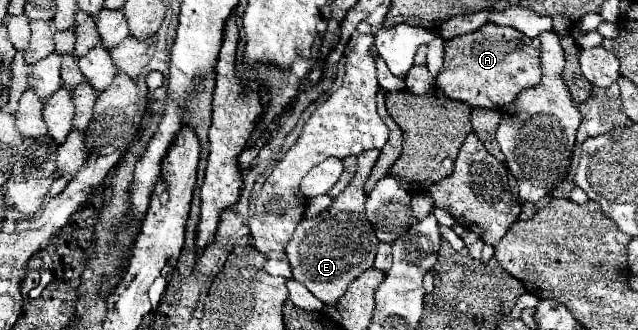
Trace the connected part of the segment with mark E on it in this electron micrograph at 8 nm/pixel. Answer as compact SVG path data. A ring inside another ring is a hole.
M366 150L358 154L358 170L354 180L334 199L330 208L314 218L304 218L286 246L286 256L290 260L294 280L302 282L318 300L328 306L334 306L338 298L346 294L350 282L354 282L354 278L358 278L358 274L364 270L372 268L376 258L378 238L364 214L364 182L370 176L378 154L380 150Z

